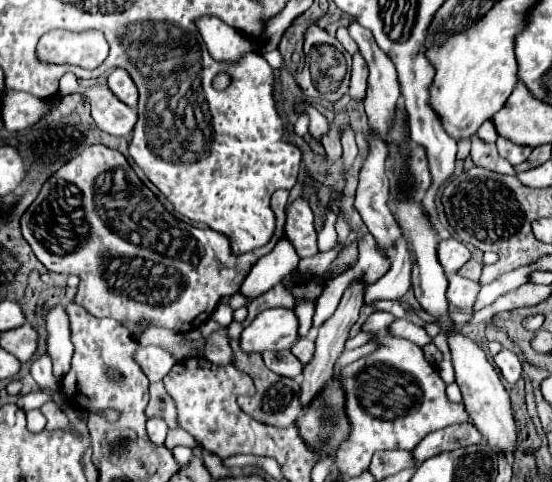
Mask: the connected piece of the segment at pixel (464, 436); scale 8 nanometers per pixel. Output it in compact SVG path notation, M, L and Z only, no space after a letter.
M463 422L459 426L447 426L443 430L429 434L427 438L423 438L419 442L419 446L413 450L413 454L415 454L417 462L423 462L435 454L471 446L471 444L479 444L479 442L481 442L479 430L471 422Z

